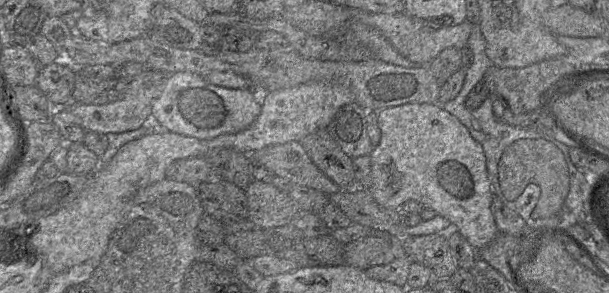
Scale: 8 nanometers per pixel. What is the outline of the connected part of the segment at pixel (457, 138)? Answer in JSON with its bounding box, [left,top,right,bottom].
[369,103,498,251]

